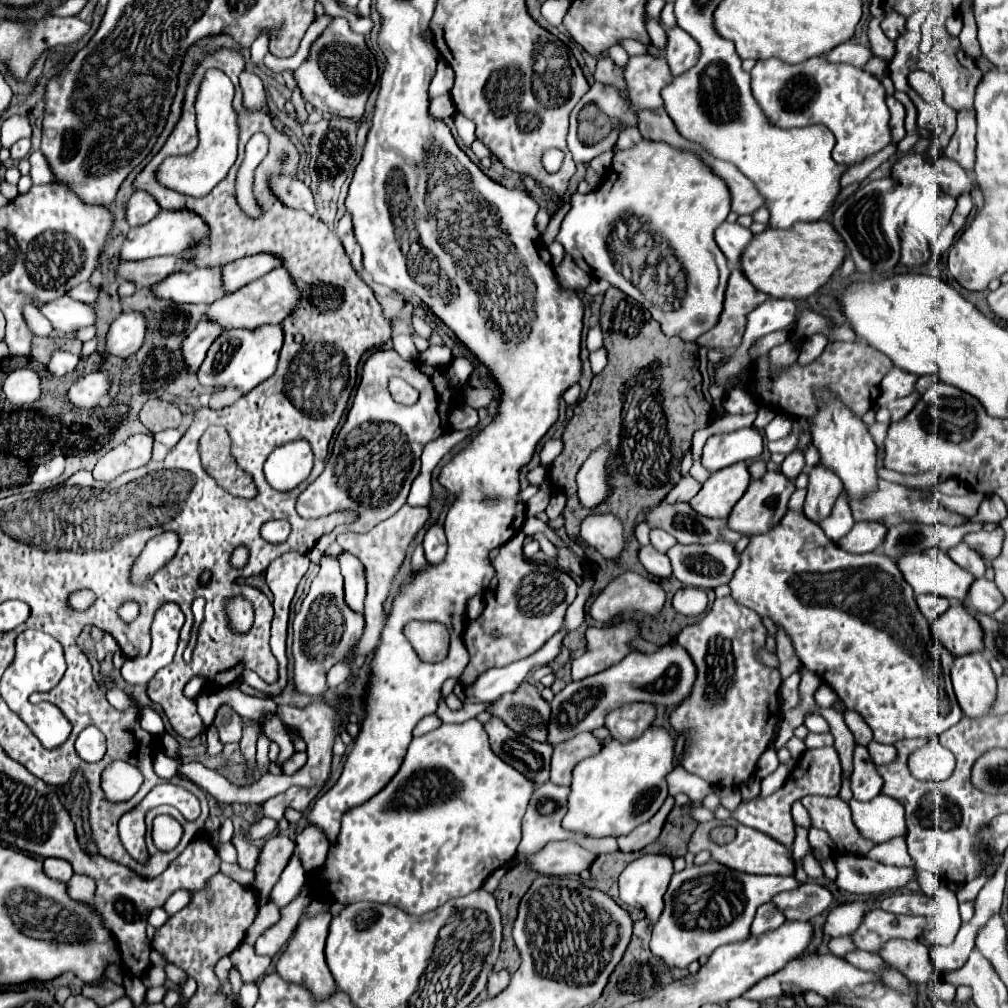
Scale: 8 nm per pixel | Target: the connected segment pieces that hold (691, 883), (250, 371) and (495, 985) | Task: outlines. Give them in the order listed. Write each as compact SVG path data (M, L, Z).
M710 860L702 866L686 866L672 876L670 888L664 896L664 912L654 924L650 950L668 966L688 968L700 956L710 956L716 948L738 942L750 936L750 926L756 908L770 902L784 890L800 886L794 876L754 876Z
M264 324L256 330L244 330L244 328L232 328L226 330L216 342L210 346L206 360L198 368L198 380L204 386L232 386L242 388L244 392L250 392L260 382L268 380L278 364L278 354L284 342L284 330L280 324Z
M504 970L504 972L494 972L494 974L490 974L490 978L488 978L488 996L492 998L492 996L496 996L496 994L500 994L506 986L510 984L510 974Z

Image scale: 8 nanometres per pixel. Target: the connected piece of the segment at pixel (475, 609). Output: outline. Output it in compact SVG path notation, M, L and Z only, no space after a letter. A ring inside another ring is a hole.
M476 595L472 597L470 600L468 600L466 606L466 615L468 618L470 618L470 620L472 620L472 616L480 616L480 614L482 614L482 611L484 609L482 599L482 595Z

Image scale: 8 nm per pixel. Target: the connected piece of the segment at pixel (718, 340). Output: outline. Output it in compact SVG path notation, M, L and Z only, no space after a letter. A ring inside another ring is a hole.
M734 268L728 280L726 288L726 300L724 300L724 312L720 316L720 322L708 330L702 338L698 338L700 346L740 346L748 314L766 302L768 296L764 292L756 290L744 276L740 268Z

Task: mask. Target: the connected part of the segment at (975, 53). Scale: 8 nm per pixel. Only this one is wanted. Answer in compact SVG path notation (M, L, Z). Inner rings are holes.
M962 4L960 12L962 12L962 18L964 18L964 28L958 36L960 44L962 44L962 50L970 58L976 60L980 56L980 46L978 46L978 40L976 40L976 24L974 24L974 16L972 16L972 8L968 4Z

